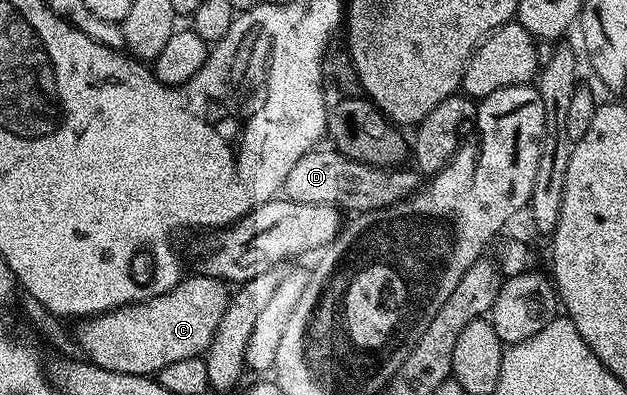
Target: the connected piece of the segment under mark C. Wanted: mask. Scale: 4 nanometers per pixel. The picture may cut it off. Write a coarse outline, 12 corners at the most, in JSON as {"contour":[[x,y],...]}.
{"contour":[[186,276],[82,320],[80,352],[144,377],[202,356],[227,311],[219,278]]}

